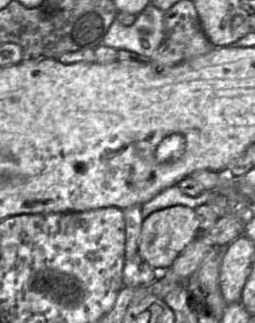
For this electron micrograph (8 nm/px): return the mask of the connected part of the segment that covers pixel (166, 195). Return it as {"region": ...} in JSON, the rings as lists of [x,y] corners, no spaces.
{"region":[[[172,186],[162,190],[154,198],[141,205],[142,218],[147,218],[155,211],[176,206],[183,205],[195,209],[212,200],[212,193],[210,191],[203,191],[196,197],[191,197],[184,194],[178,186]]]}

